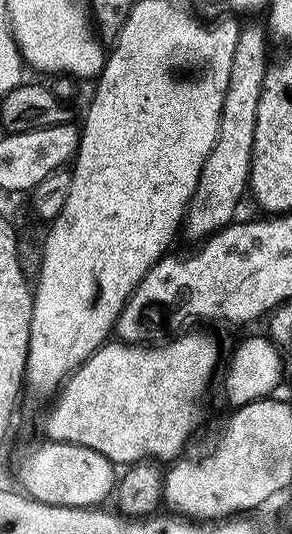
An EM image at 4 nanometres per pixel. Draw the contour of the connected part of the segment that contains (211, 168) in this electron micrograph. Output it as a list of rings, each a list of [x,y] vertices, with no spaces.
[[[249,25],[238,32],[235,55],[231,58],[231,79],[227,79],[227,95],[223,99],[217,138],[203,163],[193,198],[185,211],[183,233],[189,237],[208,239],[224,229],[238,216],[237,204],[240,203],[241,196],[246,196],[249,164],[253,158],[257,108],[265,82],[265,70],[271,64],[269,45],[265,42],[266,30],[262,29],[257,25]]]

